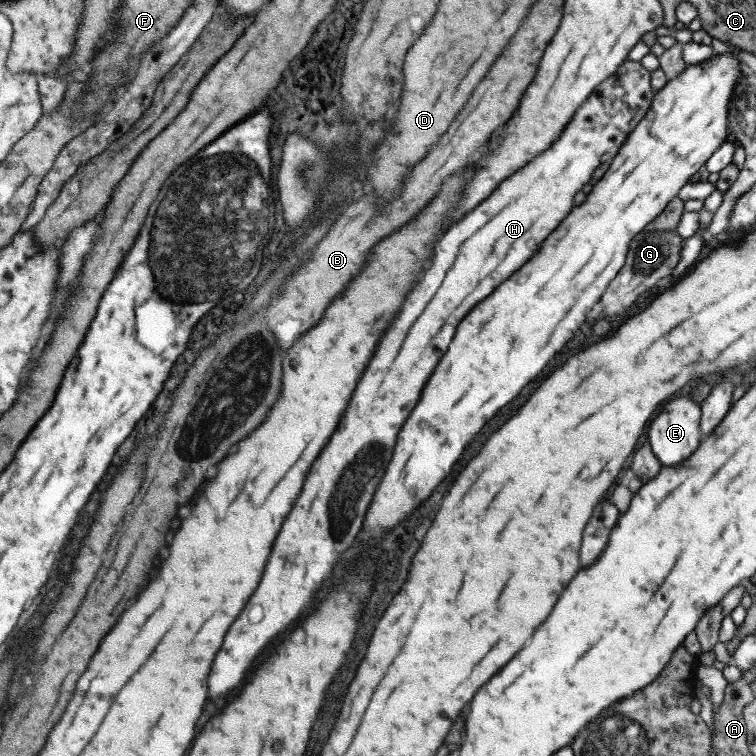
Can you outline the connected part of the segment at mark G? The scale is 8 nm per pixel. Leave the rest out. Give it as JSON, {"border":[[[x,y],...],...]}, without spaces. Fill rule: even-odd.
{"border":[[[675,229],[661,232],[641,231],[632,237],[623,266],[617,272],[615,280],[611,280],[603,291],[603,296],[599,298],[605,314],[621,314],[625,308],[633,306],[633,302],[643,292],[647,292],[648,288],[655,288],[661,278],[671,276],[672,270],[679,260],[683,239],[677,235]]]}

